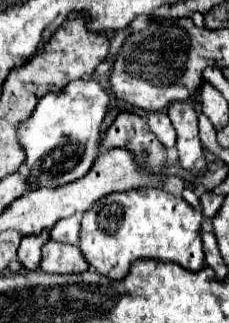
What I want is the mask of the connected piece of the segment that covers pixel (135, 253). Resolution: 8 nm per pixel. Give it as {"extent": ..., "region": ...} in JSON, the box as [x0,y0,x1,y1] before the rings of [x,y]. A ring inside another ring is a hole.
{"extent":[80,187,206,279],"region":[[[142,187],[126,193],[110,193],[98,199],[82,217],[80,251],[86,261],[110,279],[122,279],[136,259],[170,261],[190,271],[200,271],[204,261],[202,223],[206,217],[182,197],[174,197],[162,187]]]}

